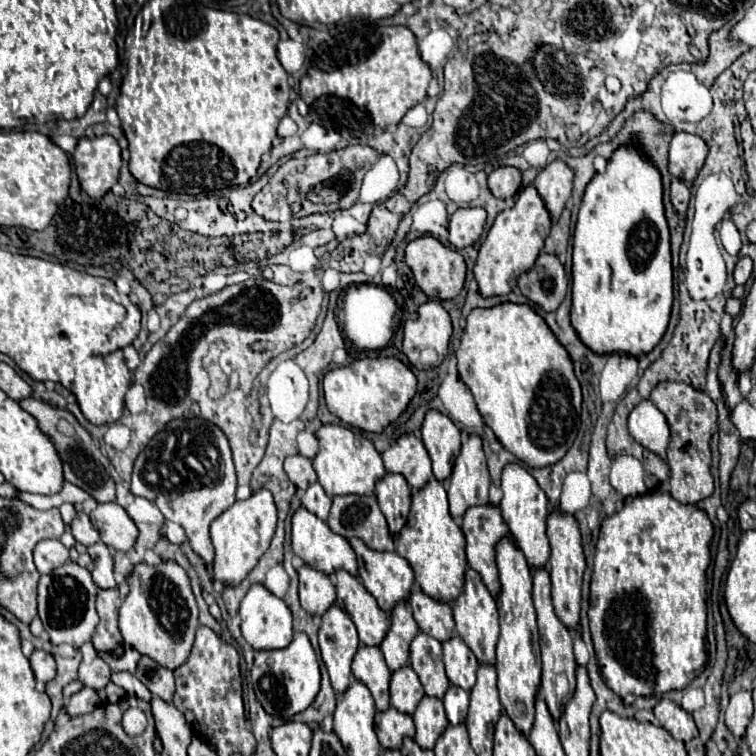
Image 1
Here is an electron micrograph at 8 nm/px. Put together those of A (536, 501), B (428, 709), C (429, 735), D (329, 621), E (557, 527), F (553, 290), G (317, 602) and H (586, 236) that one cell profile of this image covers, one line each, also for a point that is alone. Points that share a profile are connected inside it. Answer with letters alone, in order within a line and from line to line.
A
B C
D
E
F
G
H

